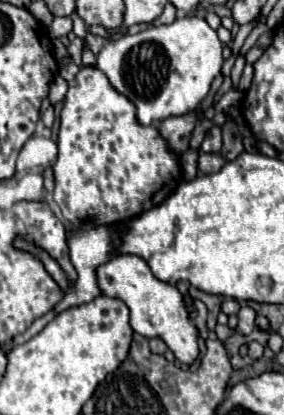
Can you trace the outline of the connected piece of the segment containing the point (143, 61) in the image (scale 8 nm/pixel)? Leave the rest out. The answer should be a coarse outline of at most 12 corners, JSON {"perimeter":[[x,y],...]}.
{"perimeter":[[200,16],[114,38],[96,66],[138,122],[196,110],[222,42]]}

